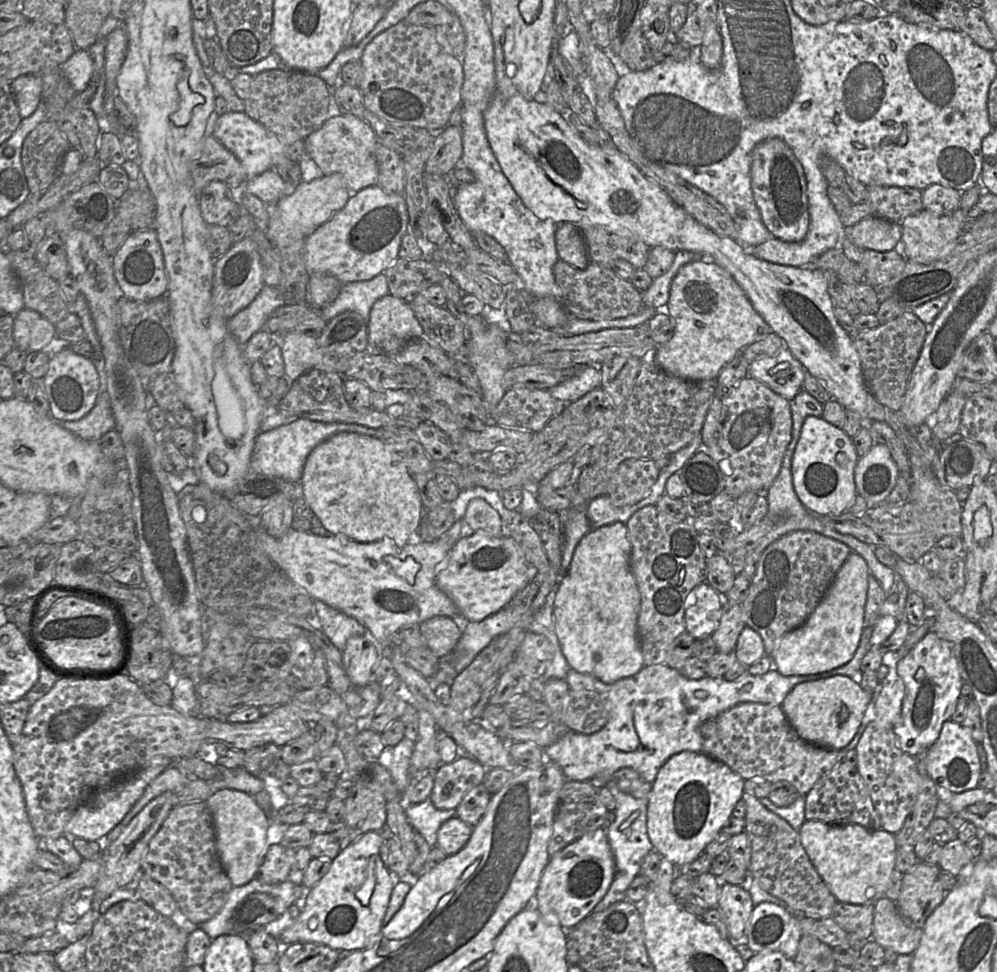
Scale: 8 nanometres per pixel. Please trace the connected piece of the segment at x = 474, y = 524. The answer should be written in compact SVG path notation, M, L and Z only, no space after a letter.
M482 498L472 499L468 503L463 519L476 532L504 536L499 513Z

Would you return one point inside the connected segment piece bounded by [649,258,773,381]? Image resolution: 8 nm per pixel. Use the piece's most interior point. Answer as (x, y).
(714, 319)

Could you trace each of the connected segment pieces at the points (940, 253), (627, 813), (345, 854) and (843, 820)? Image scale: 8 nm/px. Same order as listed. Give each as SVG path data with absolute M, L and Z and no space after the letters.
M974 186L962 193L959 206L951 214L936 216L923 209L907 217L901 224L901 244L905 258L916 263L929 264L947 255L966 229L967 221L969 221L967 214L975 206L979 197L979 188Z
M607 783L607 786L616 800L615 821L606 829L608 842L615 861L615 873L613 881L604 897L595 906L595 912L605 910L611 904L626 900L626 890L635 876L640 874L640 866L643 857L653 850L653 845L647 834L647 804L646 801L637 799L614 788L615 783Z
M371 831L343 845L339 854L332 860L328 872L315 886L307 889L303 910L278 937L281 946L293 943L318 943L338 951L354 951L365 949L375 941L382 929L382 921L397 880L381 859L382 841L383 831Z
M842 760L823 775L805 796L806 820L819 820L827 824L859 824L869 830L881 828L868 789L856 766Z

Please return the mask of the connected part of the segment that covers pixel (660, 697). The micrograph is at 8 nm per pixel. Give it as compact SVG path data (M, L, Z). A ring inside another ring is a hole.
M872 627L863 629L859 646L848 663L829 672L811 675L783 676L771 668L759 676L746 671L733 681L711 677L690 680L663 663L644 666L633 676L606 684L589 674L570 669L566 676L570 689L598 692L607 710L607 723L593 734L570 730L542 749L547 760L557 764L567 780L609 781L617 770L629 767L637 771L642 780L652 784L661 766L674 754L682 751L702 752L705 739L699 732L700 724L709 718L716 718L733 706L746 702L781 706L795 685L837 675L848 676L859 684L863 673L861 662L871 646L871 635Z

